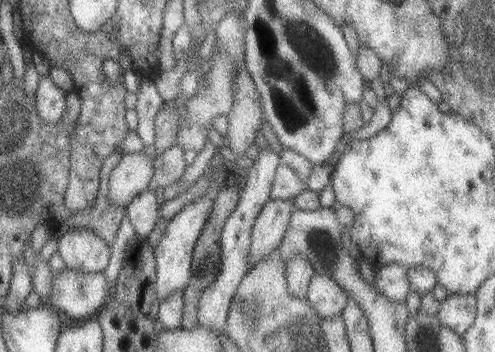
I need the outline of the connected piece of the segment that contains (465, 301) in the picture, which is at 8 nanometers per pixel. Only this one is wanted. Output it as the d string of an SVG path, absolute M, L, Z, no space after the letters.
M449 294L437 307L438 323L461 336L475 318L475 297L473 294Z

